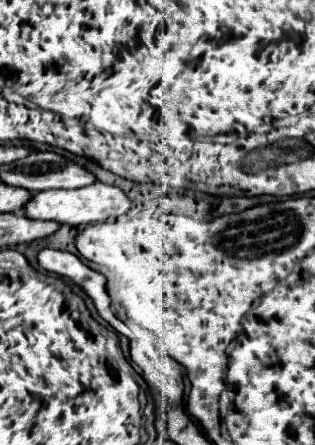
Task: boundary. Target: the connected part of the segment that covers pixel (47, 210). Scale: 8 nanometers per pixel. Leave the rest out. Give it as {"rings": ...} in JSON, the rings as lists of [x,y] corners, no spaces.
{"rings":[[[95,182],[91,186],[85,188],[77,188],[77,190],[47,190],[47,192],[37,192],[33,200],[27,202],[25,206],[25,214],[29,218],[39,218],[39,220],[57,220],[63,224],[71,224],[71,226],[89,226],[93,222],[103,222],[103,220],[111,220],[117,218],[121,214],[125,214],[131,208],[129,196],[125,192],[121,192],[121,188],[117,186],[109,186],[103,182]]]}

